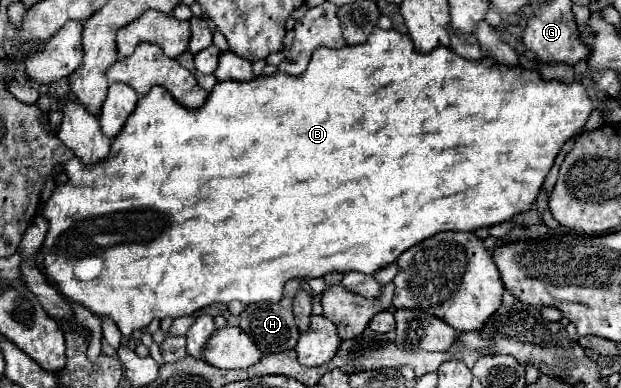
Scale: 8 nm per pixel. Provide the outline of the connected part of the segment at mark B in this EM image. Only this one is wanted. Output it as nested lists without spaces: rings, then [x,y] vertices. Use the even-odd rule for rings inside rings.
[[[374,28],[372,36],[358,46],[344,46],[338,50],[318,48],[300,76],[288,76],[278,70],[272,76],[258,76],[250,82],[216,82],[206,104],[194,110],[180,106],[166,88],[154,86],[138,100],[126,126],[114,138],[106,162],[86,166],[80,164],[78,158],[72,158],[64,164],[68,184],[56,184],[54,194],[42,208],[42,216],[50,222],[50,230],[40,248],[44,254],[44,272],[58,284],[64,296],[98,316],[110,316],[124,336],[146,328],[154,318],[188,316],[214,302],[276,302],[282,298],[284,284],[292,278],[310,280],[328,272],[344,274],[350,270],[374,274],[382,266],[396,262],[396,258],[414,244],[438,232],[472,232],[528,212],[564,142],[582,132],[592,110],[594,104],[582,82],[564,84],[558,80],[542,80],[536,70],[504,66],[492,58],[464,60],[446,46],[420,54],[414,50],[410,36],[394,28]]]

